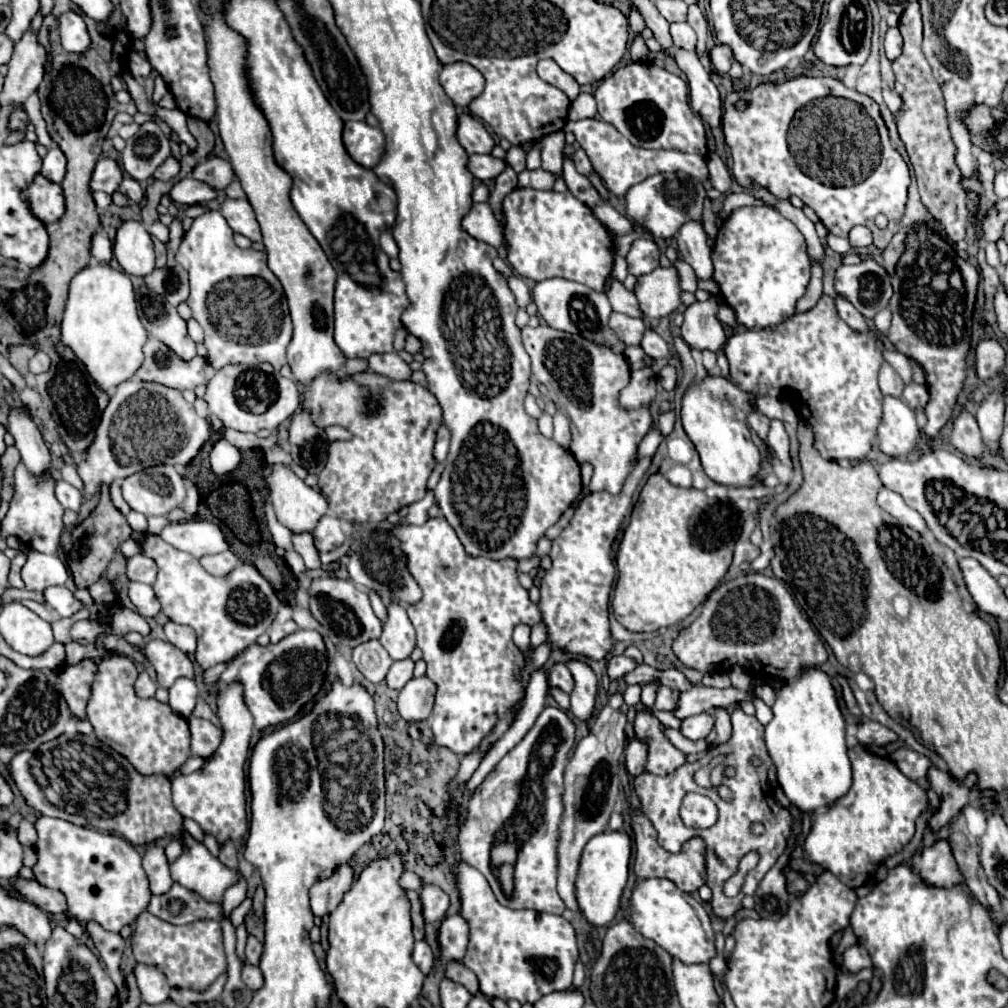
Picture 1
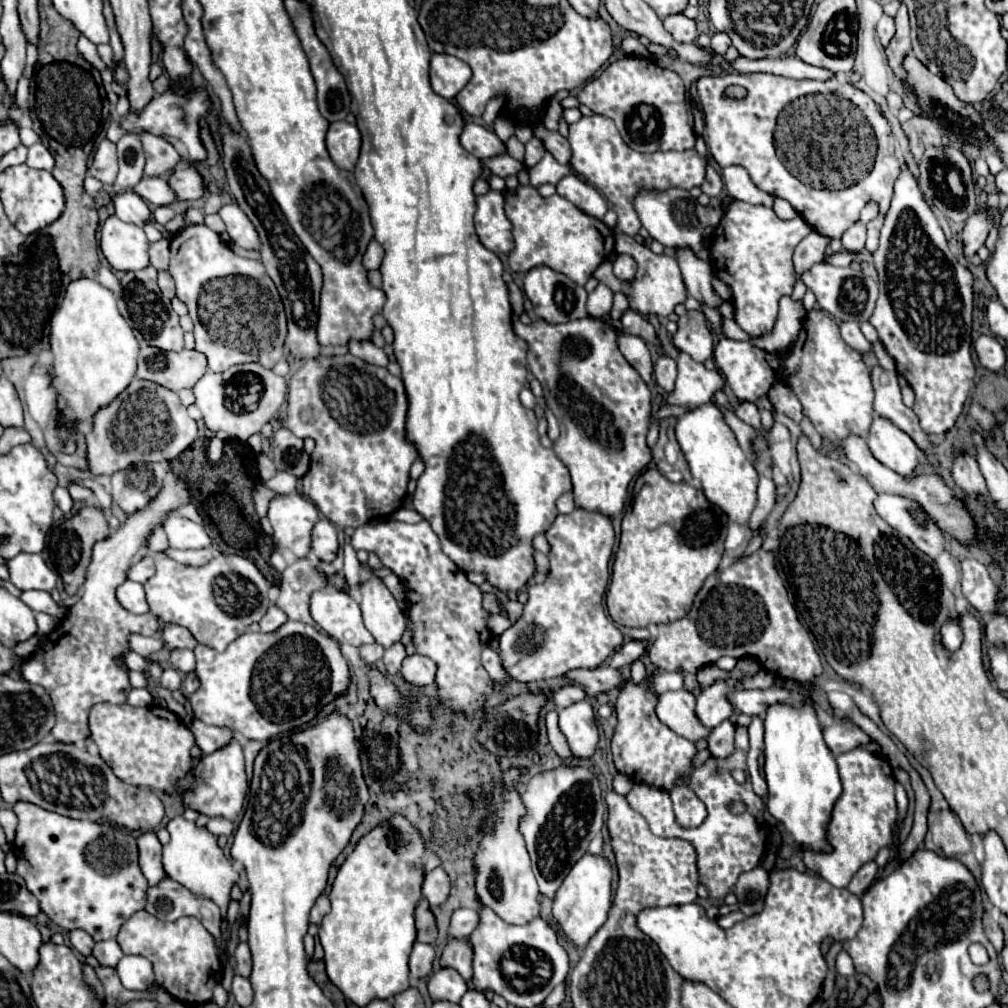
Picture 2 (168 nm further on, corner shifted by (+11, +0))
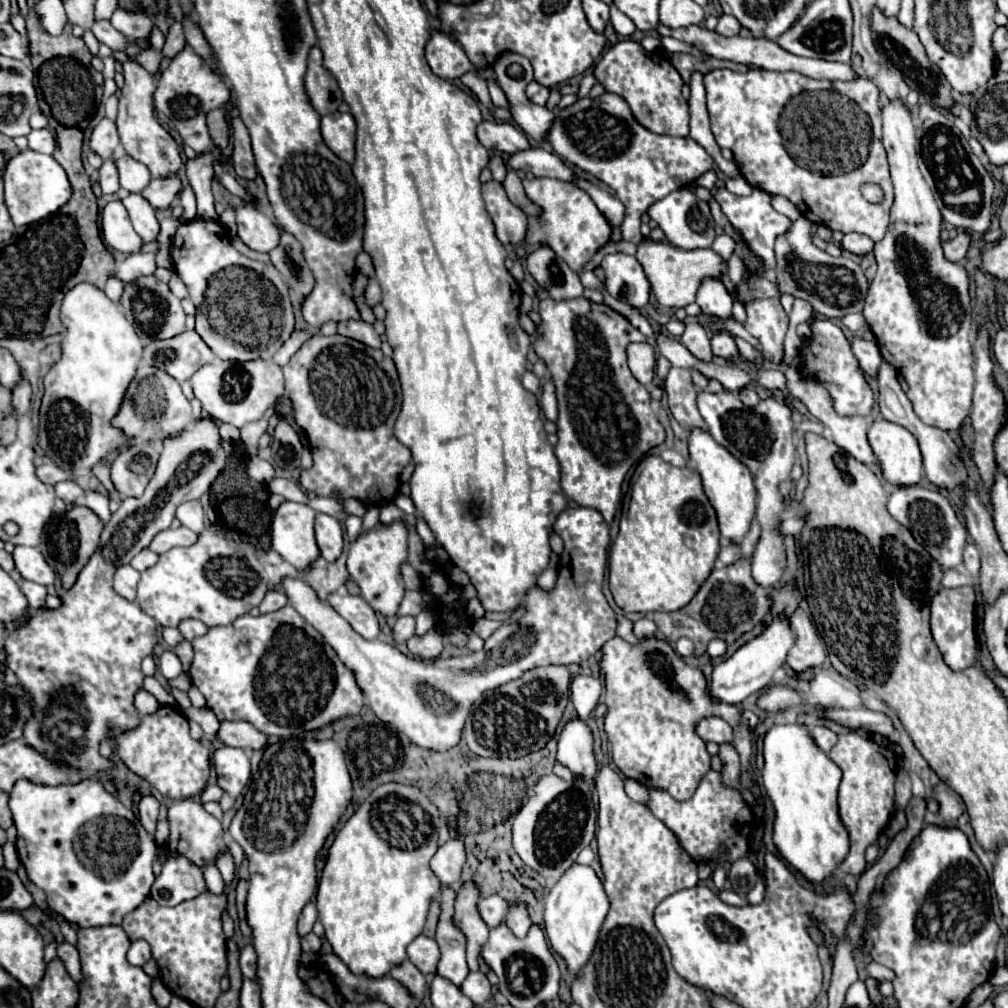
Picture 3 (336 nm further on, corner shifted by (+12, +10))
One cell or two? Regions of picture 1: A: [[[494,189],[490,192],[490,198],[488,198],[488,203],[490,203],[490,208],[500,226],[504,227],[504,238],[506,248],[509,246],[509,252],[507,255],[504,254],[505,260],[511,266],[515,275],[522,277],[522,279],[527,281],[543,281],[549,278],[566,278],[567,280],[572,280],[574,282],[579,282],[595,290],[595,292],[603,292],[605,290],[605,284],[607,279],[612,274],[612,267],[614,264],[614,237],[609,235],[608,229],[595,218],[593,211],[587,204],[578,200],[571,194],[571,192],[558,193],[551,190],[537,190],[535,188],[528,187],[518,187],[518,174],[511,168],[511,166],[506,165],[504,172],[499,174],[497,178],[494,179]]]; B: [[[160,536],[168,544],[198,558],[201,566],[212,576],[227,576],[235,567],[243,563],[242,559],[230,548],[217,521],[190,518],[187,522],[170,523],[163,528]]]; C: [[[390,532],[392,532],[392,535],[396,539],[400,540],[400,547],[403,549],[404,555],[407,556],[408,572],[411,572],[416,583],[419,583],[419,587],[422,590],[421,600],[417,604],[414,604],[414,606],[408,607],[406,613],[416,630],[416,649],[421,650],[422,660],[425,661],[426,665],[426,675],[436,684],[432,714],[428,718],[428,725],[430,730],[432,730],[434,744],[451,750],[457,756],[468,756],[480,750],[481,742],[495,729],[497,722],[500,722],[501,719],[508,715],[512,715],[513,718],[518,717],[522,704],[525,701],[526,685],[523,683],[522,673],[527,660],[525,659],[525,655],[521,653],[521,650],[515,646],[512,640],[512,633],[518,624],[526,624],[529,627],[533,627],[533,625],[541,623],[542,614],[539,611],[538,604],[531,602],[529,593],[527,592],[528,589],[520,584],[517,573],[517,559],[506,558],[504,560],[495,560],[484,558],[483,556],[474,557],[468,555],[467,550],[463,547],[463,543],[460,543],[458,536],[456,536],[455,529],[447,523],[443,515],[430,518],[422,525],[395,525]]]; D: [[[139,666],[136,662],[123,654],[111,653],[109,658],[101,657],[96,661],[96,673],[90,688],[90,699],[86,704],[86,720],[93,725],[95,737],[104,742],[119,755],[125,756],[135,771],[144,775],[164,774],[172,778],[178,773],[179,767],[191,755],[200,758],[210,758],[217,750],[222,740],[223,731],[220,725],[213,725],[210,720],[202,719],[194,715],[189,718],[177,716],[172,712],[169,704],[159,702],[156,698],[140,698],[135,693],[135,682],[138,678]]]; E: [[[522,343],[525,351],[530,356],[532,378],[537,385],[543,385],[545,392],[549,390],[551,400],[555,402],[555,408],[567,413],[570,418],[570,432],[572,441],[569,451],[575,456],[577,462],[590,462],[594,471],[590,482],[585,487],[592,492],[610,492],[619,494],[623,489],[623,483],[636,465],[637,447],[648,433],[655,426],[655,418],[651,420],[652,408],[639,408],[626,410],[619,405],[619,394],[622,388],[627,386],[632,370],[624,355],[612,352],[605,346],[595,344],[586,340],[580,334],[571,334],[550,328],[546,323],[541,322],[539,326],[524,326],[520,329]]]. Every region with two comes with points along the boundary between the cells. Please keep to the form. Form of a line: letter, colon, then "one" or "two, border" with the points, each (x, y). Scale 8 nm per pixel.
A: two, border (517, 187), (501, 202), (504, 226)
B: two, border (230, 549), (219, 553), (203, 555), (199, 559)
C: one
D: two, border (186, 719), (189, 729), (189, 751), (191, 754)
E: one

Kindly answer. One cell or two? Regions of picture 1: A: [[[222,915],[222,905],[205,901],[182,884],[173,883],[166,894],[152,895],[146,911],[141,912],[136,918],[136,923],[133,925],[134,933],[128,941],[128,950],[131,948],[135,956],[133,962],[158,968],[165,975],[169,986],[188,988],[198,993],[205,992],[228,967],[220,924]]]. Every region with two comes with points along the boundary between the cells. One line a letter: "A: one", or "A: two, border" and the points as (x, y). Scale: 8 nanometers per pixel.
A: two, border (146, 911), (176, 924), (202, 918), (219, 921)

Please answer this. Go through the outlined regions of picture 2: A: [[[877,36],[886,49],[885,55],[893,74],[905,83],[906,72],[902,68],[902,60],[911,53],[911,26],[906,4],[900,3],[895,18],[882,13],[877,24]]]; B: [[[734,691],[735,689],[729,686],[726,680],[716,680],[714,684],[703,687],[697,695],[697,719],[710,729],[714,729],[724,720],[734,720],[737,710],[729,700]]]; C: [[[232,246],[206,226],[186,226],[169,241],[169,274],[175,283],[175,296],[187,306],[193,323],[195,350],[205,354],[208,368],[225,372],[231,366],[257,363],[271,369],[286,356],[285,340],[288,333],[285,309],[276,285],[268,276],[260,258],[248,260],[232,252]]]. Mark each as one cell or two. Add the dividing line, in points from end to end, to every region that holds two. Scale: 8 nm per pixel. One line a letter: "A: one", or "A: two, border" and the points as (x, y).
A: two, border (895, 18), (894, 33), (886, 47)
B: one
C: one

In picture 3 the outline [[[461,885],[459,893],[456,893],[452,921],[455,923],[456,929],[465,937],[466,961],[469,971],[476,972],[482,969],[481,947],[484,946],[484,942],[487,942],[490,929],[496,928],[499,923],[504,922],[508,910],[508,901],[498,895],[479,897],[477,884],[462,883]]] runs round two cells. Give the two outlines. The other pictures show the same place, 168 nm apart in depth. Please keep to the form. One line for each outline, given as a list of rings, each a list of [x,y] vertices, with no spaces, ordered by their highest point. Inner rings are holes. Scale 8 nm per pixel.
[[[462,883],[456,893],[452,921],[456,929],[463,933],[466,941],[466,961],[469,971],[482,969],[480,953],[484,942],[487,942],[490,929],[480,918],[477,908],[479,897],[477,884]]]
[[[498,895],[480,897],[477,908],[480,918],[487,924],[488,929],[493,929],[499,926],[499,923],[504,922],[508,910],[508,901]]]

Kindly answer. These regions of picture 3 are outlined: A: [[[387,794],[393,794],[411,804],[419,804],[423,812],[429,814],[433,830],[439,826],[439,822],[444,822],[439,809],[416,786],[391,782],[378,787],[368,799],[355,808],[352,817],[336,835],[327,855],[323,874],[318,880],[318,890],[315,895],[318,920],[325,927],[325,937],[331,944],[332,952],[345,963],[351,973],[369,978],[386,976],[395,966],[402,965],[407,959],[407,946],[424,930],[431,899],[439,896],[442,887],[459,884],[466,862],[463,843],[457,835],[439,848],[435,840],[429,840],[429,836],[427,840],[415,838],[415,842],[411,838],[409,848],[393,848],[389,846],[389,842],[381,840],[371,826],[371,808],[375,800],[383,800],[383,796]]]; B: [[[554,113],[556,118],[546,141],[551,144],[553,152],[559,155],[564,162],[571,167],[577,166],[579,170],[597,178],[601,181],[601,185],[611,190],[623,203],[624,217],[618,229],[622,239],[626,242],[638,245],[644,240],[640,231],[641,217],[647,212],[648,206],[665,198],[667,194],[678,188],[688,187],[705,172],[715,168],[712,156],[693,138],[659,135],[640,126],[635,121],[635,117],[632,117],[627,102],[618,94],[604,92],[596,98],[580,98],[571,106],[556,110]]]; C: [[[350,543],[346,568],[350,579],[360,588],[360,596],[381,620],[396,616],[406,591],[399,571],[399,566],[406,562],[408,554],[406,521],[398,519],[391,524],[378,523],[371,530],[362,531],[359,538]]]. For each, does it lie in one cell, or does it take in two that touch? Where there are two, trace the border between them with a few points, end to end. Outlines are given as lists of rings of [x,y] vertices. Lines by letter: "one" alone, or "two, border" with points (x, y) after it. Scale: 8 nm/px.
A: two, border (438, 848), (430, 858), (429, 867), (442, 886)
B: one
C: one

